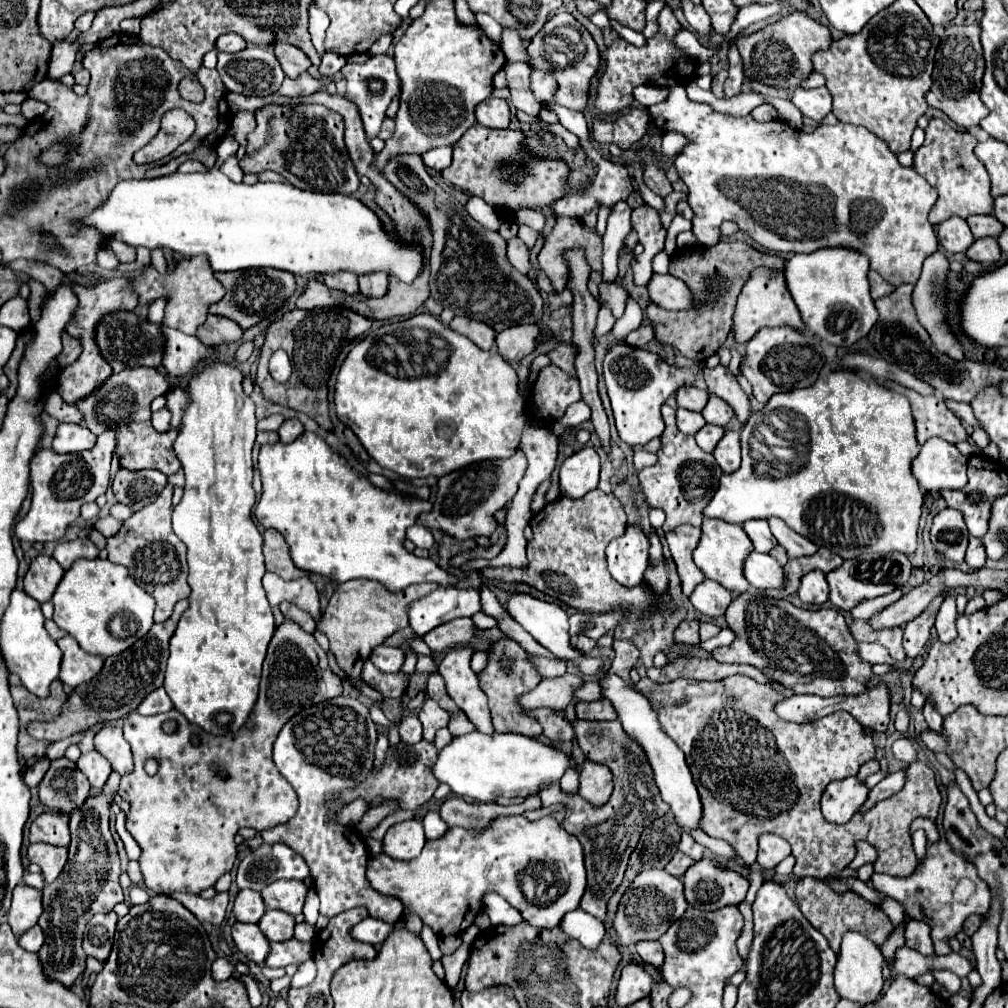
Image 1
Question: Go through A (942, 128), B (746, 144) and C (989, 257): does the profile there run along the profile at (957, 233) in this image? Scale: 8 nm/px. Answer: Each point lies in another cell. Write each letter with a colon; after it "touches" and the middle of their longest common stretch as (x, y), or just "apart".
A: touches (952, 216)
B: touches (937, 236)
C: touches (970, 246)

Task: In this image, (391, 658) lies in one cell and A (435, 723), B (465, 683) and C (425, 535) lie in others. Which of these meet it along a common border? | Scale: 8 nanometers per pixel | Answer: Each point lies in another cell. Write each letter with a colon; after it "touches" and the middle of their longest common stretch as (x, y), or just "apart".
A: apart
B: apart
C: apart

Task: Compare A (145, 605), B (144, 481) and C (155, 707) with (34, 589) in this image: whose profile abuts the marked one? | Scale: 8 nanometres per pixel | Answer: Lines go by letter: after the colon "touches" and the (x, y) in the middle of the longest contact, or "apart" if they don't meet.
A: touches (58, 585)
B: apart
C: apart

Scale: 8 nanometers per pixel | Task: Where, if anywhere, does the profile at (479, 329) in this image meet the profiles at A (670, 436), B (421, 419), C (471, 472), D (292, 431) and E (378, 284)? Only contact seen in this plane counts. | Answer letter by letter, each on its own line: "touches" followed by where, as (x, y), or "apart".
A: apart
B: touches (468, 338)
C: apart
D: apart
E: apart

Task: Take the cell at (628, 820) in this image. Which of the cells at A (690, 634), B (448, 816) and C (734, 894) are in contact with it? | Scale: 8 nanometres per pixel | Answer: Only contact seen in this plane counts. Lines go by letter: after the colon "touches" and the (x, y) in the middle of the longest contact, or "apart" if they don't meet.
A: apart
B: touches (540, 801)
C: apart

